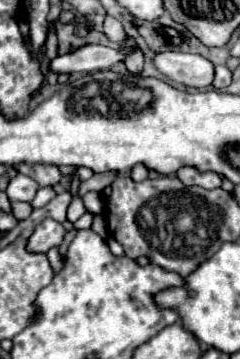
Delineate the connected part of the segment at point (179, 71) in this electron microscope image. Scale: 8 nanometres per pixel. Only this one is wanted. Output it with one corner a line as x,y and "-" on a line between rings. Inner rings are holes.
164,51
156,53
152,63
166,79
182,83
186,87
204,89
210,87
214,79
214,65
202,55

